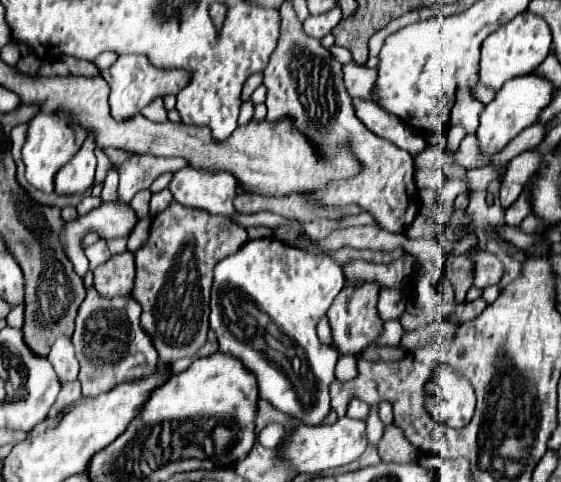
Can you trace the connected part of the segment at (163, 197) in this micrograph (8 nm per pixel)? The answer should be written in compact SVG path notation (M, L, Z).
M165 188L161 192L155 192L153 198L151 198L151 216L157 216L161 210L165 210L169 204L173 202L173 196L171 196L171 190Z

